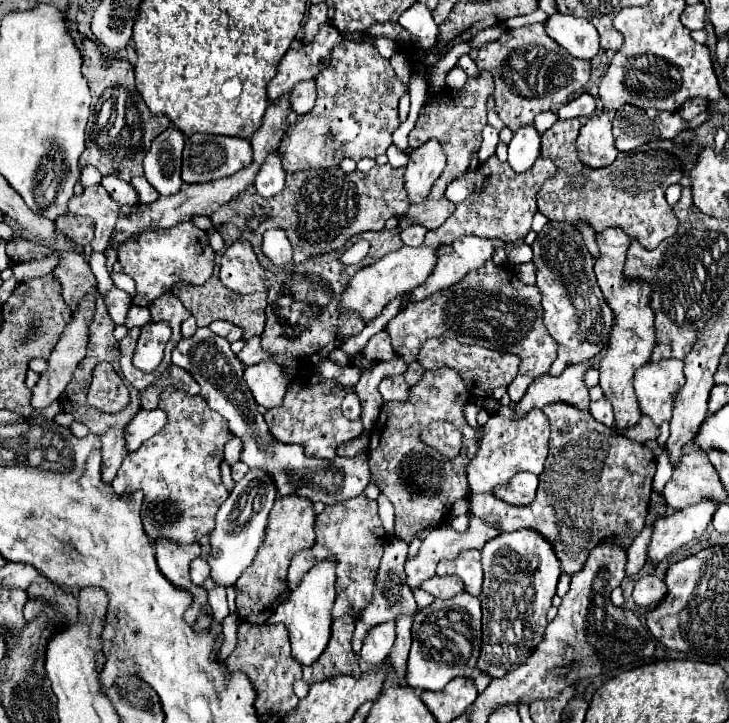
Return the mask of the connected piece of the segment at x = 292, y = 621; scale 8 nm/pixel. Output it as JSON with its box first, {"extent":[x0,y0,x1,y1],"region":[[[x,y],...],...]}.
{"extent":[269,560,335,666],"region":[[[323,560],[303,576],[297,590],[293,590],[271,616],[269,622],[281,622],[287,626],[291,636],[293,660],[297,660],[301,666],[311,666],[327,648],[327,642],[331,638],[333,602],[335,602],[335,564],[331,560]]]}

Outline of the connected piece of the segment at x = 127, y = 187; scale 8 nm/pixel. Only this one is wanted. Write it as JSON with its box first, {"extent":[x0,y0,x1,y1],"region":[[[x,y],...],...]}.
{"extent":[101,176,139,206],"region":[[[103,176],[101,186],[109,192],[109,196],[111,196],[119,206],[133,206],[133,204],[139,202],[135,188],[133,188],[129,182],[125,182],[125,180],[117,178],[117,176]]]}

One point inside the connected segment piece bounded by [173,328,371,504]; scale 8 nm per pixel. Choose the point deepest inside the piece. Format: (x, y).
(208, 358)

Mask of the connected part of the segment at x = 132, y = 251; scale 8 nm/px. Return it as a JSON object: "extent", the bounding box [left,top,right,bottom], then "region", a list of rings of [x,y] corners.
{"extent":[119,222,215,306],"region":[[[183,222],[167,230],[143,230],[137,238],[123,242],[119,248],[119,262],[123,272],[135,280],[137,290],[133,304],[149,306],[161,294],[171,292],[179,282],[195,286],[205,284],[215,268],[215,250],[209,246],[205,230],[197,228],[193,222]]]}

